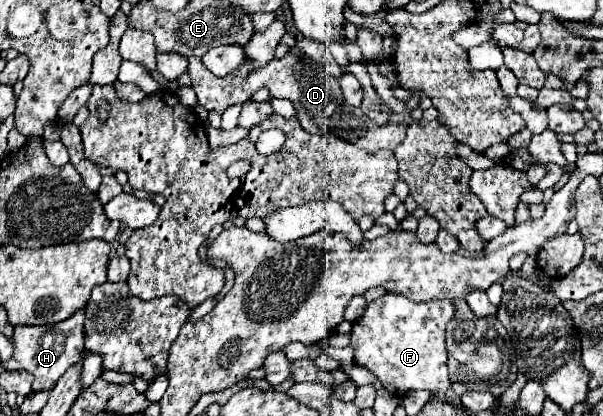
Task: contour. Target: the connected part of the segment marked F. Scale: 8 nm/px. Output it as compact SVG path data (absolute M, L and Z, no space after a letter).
M387 293L369 303L365 315L353 323L349 335L351 347L355 349L355 363L367 367L393 395L417 389L447 393L451 383L447 377L445 327L451 319L453 303L449 299L413 303L403 295Z

